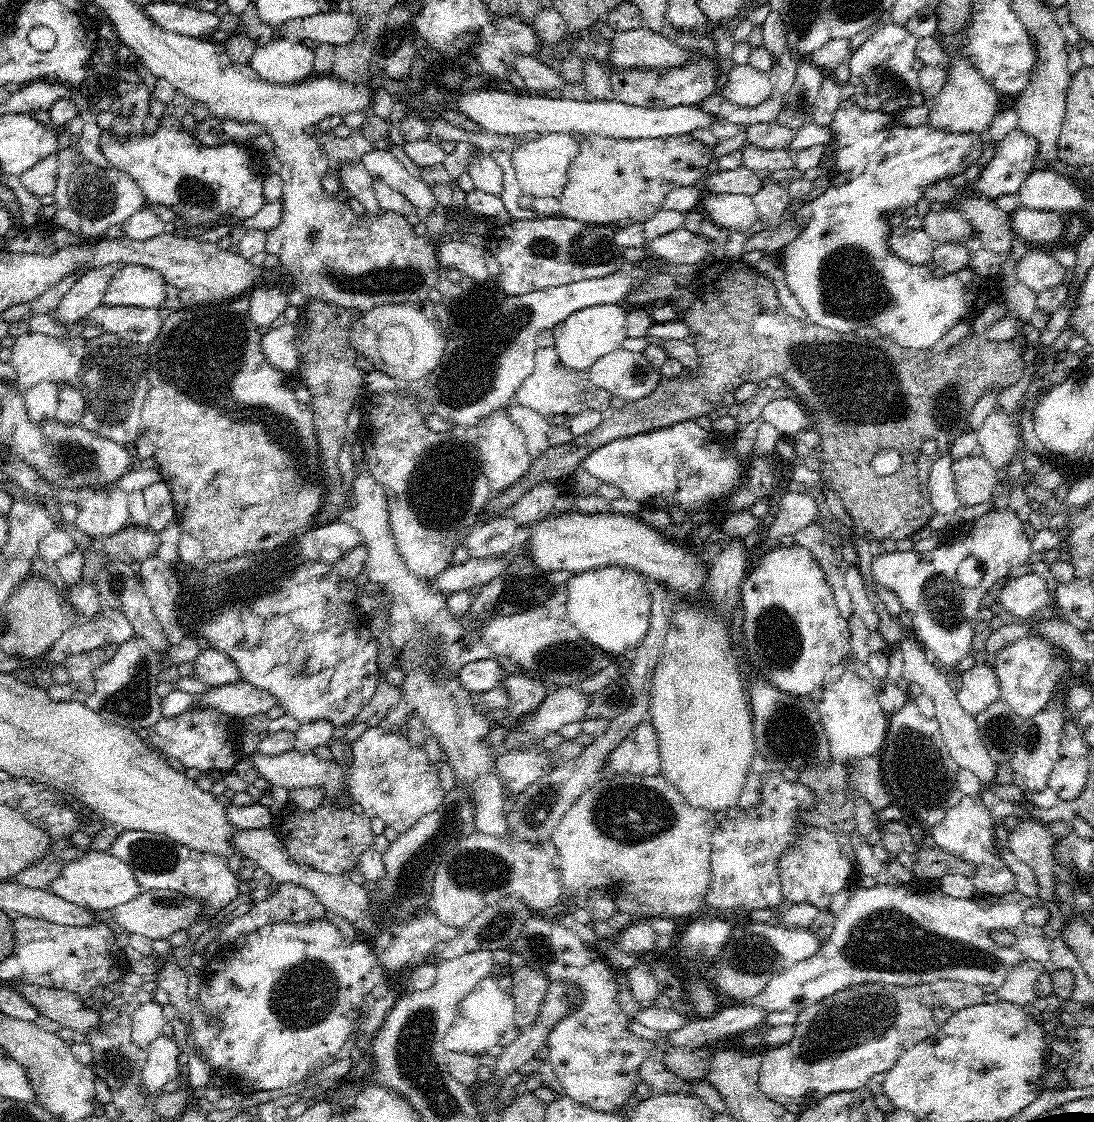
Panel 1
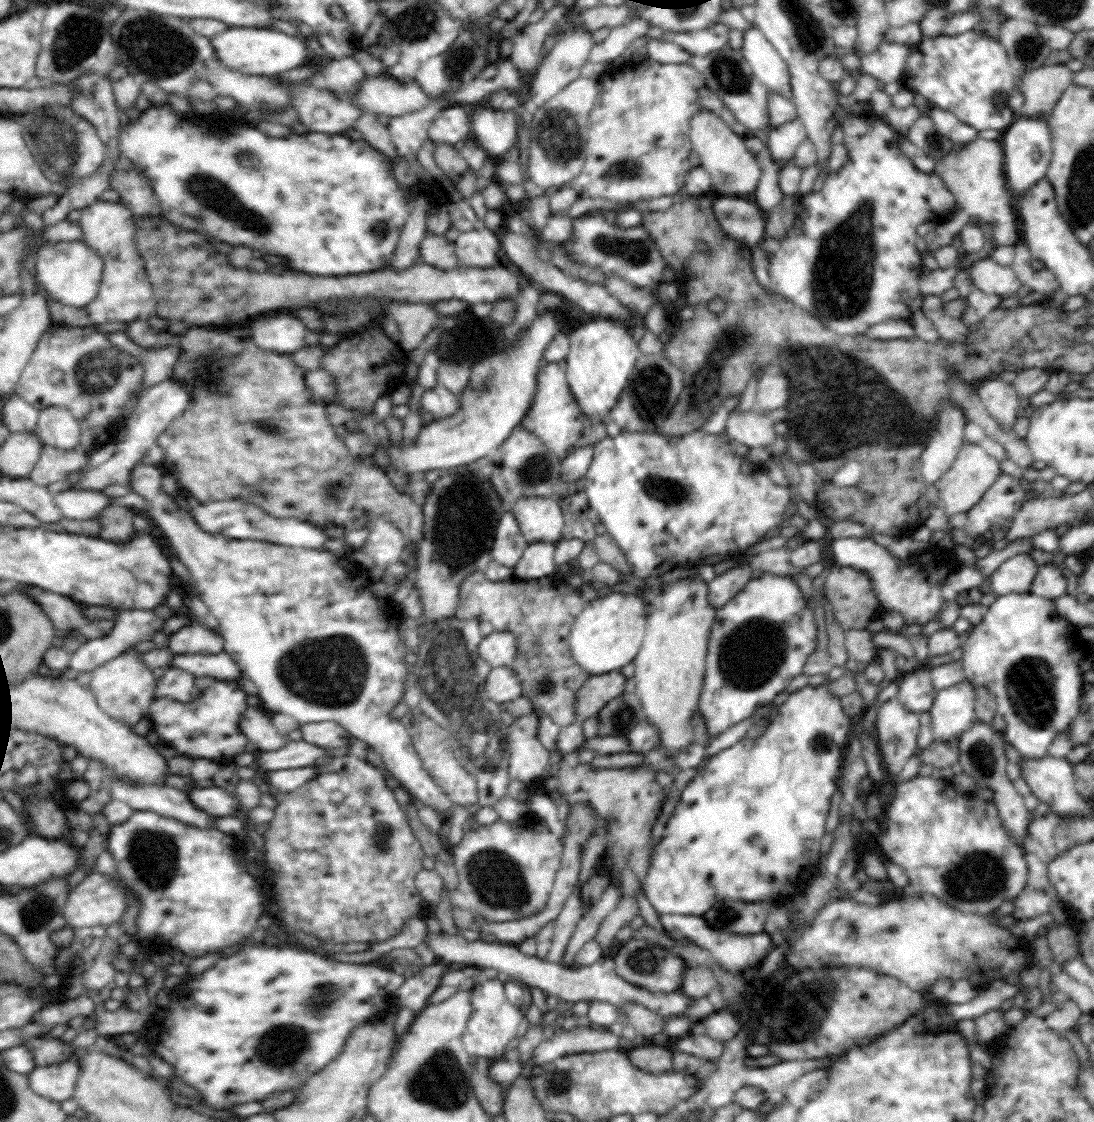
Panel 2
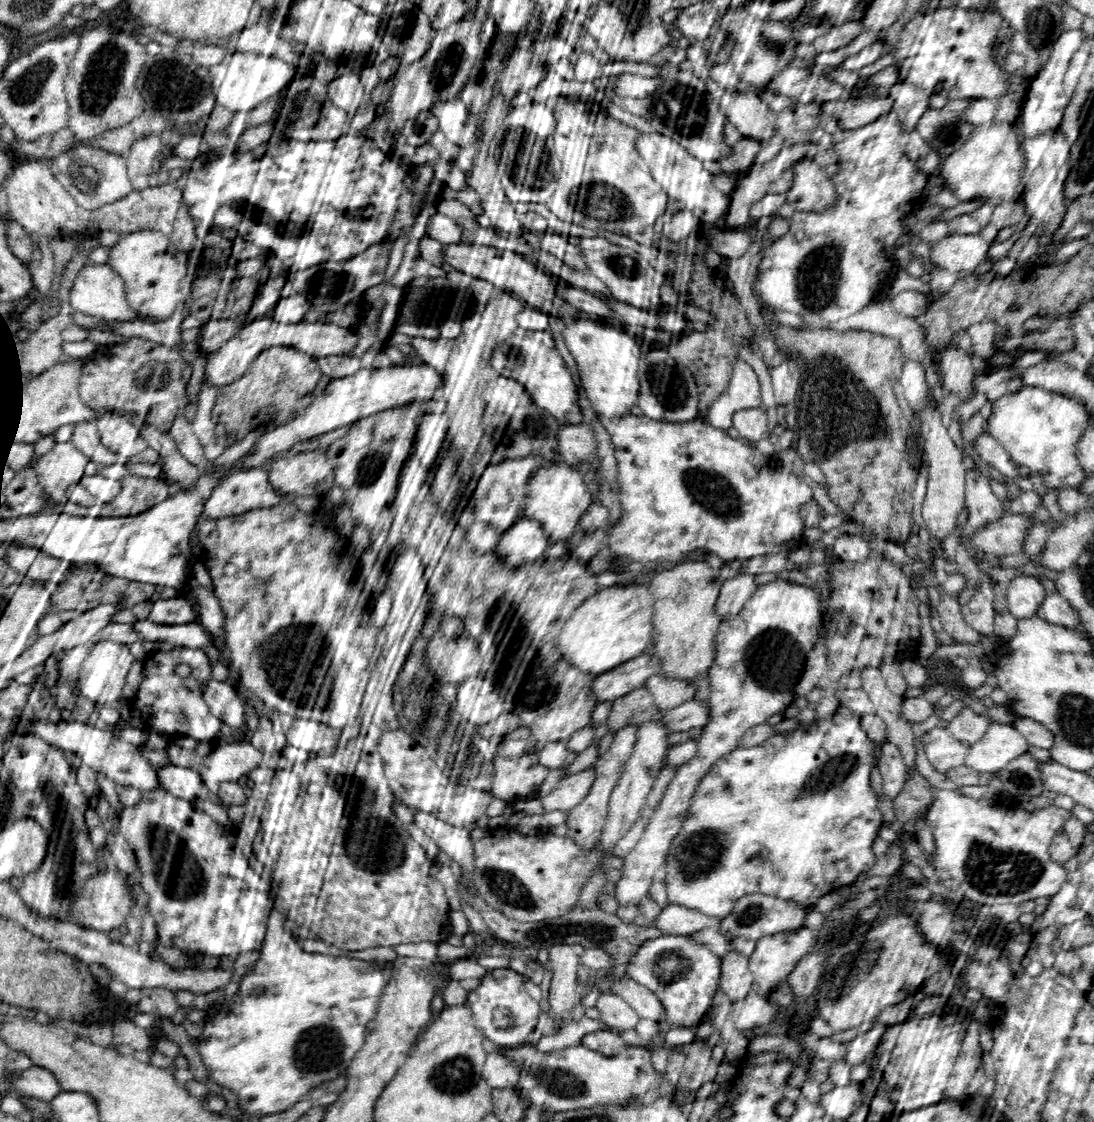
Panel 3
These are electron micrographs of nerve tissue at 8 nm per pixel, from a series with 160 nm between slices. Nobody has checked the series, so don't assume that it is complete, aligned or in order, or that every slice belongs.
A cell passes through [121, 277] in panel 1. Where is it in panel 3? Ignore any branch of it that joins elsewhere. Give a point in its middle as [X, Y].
[98, 291]

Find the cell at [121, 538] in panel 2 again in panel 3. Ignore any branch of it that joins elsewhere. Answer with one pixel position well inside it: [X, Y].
[139, 495]

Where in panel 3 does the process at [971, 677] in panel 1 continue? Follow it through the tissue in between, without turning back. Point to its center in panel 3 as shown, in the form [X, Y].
[1002, 743]

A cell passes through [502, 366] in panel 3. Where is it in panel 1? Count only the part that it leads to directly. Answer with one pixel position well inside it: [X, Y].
[559, 394]

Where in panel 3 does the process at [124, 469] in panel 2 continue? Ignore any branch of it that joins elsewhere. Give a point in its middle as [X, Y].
[227, 365]

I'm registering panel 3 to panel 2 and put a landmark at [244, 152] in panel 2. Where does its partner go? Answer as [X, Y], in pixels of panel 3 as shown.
[254, 167]

